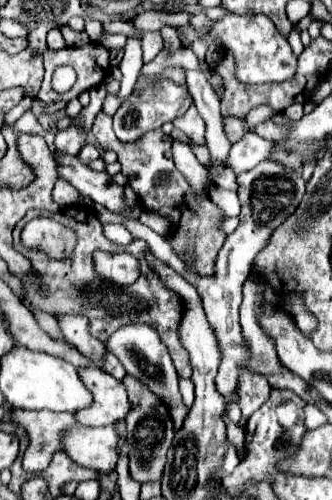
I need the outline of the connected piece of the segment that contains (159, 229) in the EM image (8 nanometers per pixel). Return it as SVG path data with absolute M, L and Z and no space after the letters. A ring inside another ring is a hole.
M143 211L141 217L139 217L139 221L141 221L143 225L151 227L153 231L162 236L166 235L170 227L170 221L158 213L155 213L155 211Z

